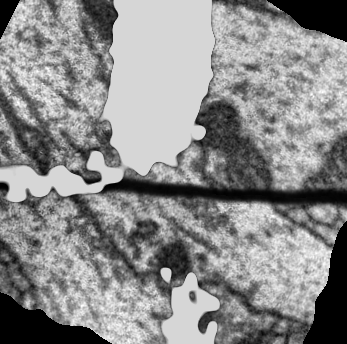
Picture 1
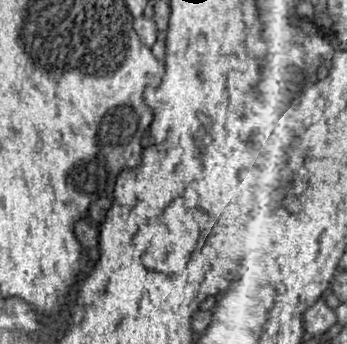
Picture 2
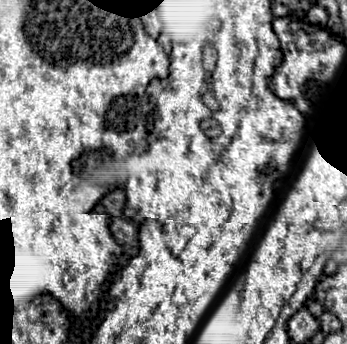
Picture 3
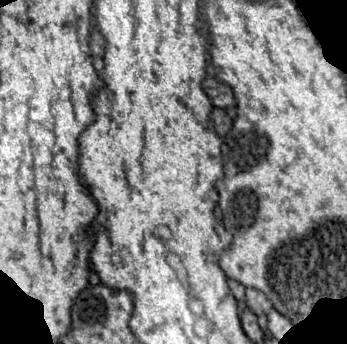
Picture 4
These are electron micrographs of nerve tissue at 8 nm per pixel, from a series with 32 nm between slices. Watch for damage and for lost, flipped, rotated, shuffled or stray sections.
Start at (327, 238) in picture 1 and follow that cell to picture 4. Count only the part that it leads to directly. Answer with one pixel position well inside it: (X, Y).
(252, 330)

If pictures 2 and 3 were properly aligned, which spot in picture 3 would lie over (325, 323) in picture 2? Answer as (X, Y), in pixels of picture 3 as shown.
(311, 331)

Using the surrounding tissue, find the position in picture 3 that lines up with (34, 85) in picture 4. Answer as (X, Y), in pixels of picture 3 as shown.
(256, 300)

